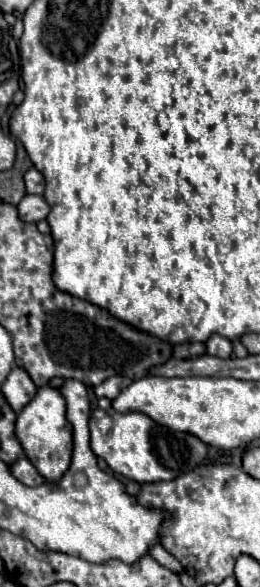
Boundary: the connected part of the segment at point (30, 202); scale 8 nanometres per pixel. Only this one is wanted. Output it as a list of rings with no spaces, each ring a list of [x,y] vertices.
[[[24,195],[24,199],[18,203],[18,211],[22,221],[38,223],[46,219],[46,215],[50,213],[50,207],[42,195]]]

